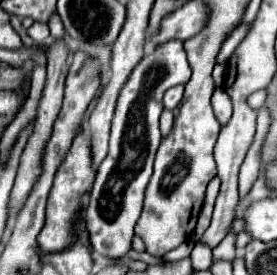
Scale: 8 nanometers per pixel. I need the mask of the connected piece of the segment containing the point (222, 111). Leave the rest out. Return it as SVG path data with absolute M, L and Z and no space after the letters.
M216 88L216 90L214 90L212 106L214 106L214 114L216 114L218 122L220 122L222 126L226 126L226 122L230 120L230 114L232 114L232 100L230 100L230 96L226 94L224 88Z

